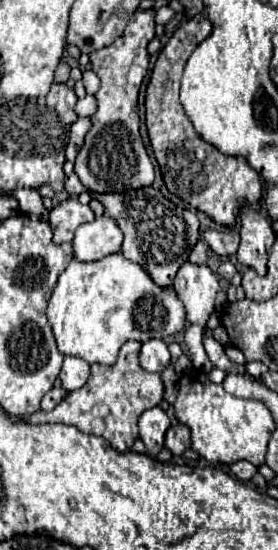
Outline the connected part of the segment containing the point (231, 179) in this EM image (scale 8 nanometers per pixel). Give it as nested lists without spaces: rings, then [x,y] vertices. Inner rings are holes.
[[[194,16],[182,24],[174,36],[168,40],[166,48],[160,52],[156,66],[152,70],[150,84],[146,88],[146,126],[150,134],[150,144],[156,154],[156,160],[162,168],[166,188],[178,188],[178,196],[190,206],[214,216],[216,220],[228,220],[236,212],[236,202],[258,202],[262,198],[262,180],[260,174],[250,168],[244,156],[226,156],[216,146],[204,142],[196,134],[190,118],[178,100],[180,78],[186,66],[186,60],[194,48],[206,40],[212,32],[212,24],[204,16]],[[188,140],[188,142],[186,142]]]

